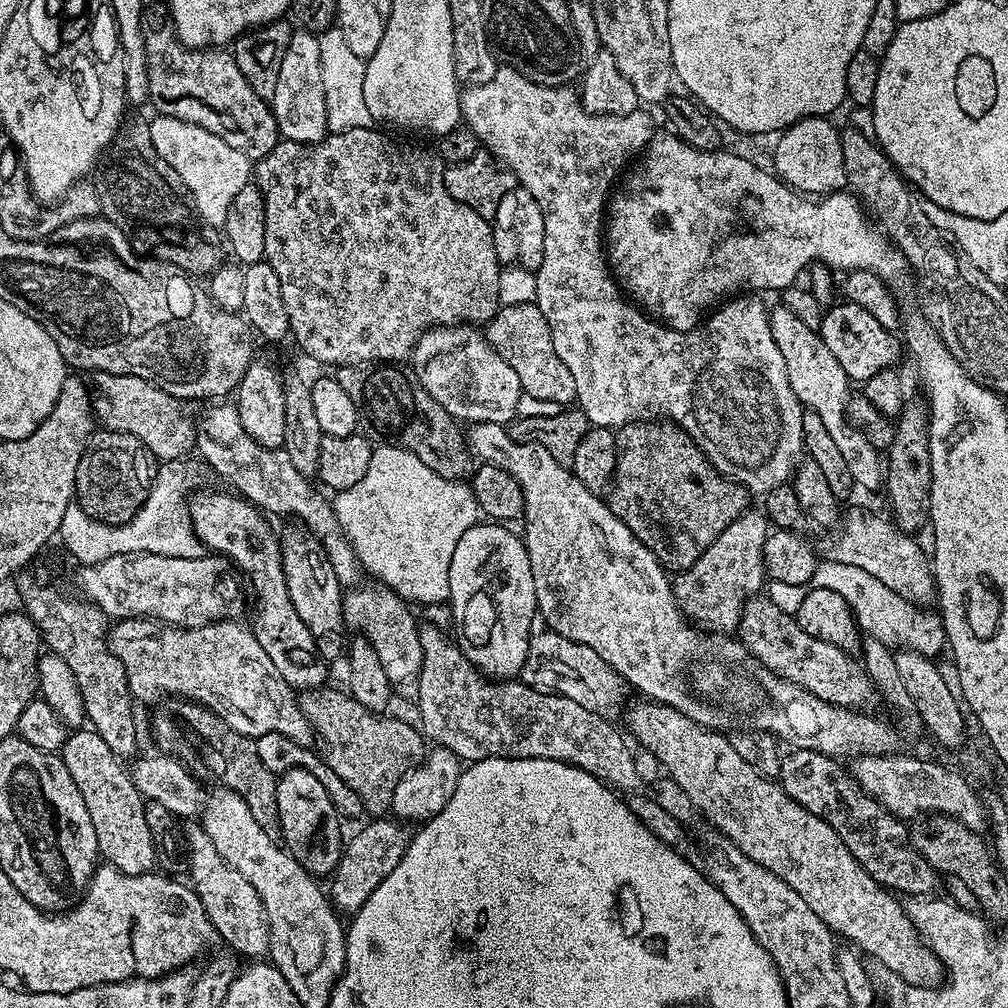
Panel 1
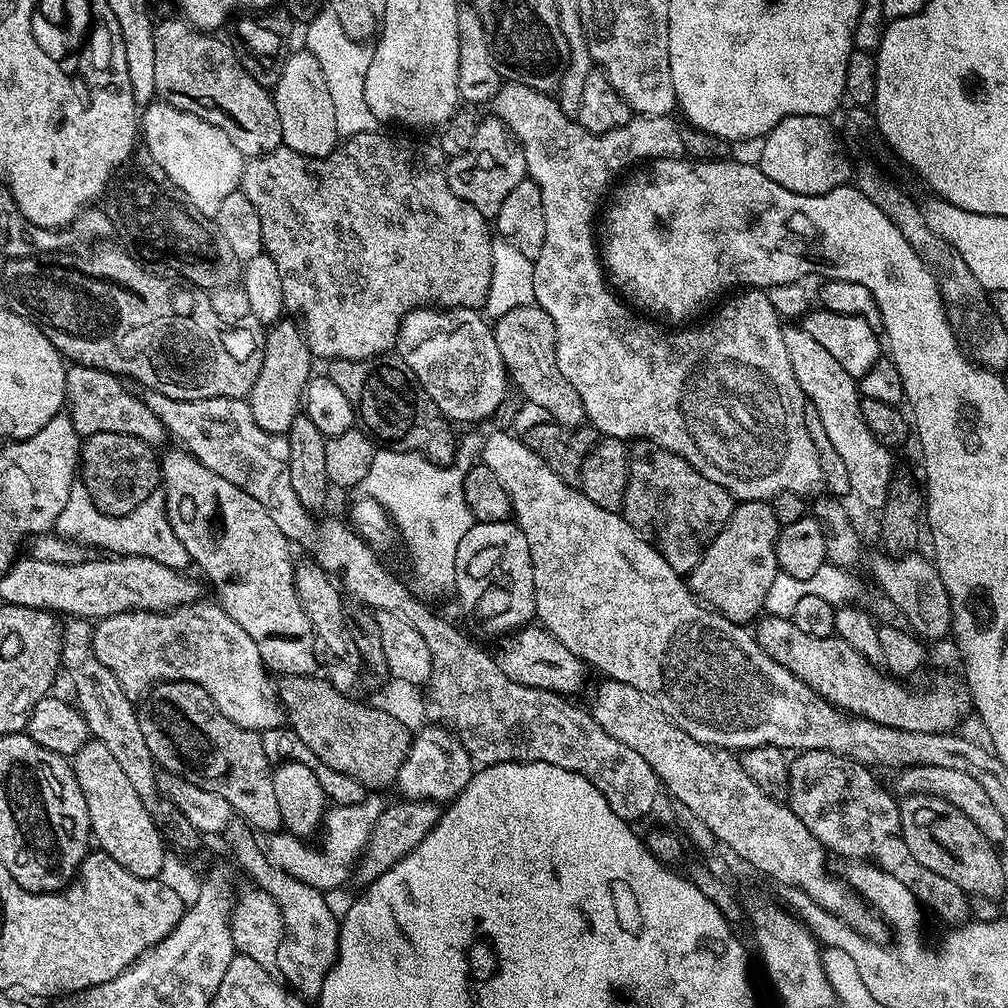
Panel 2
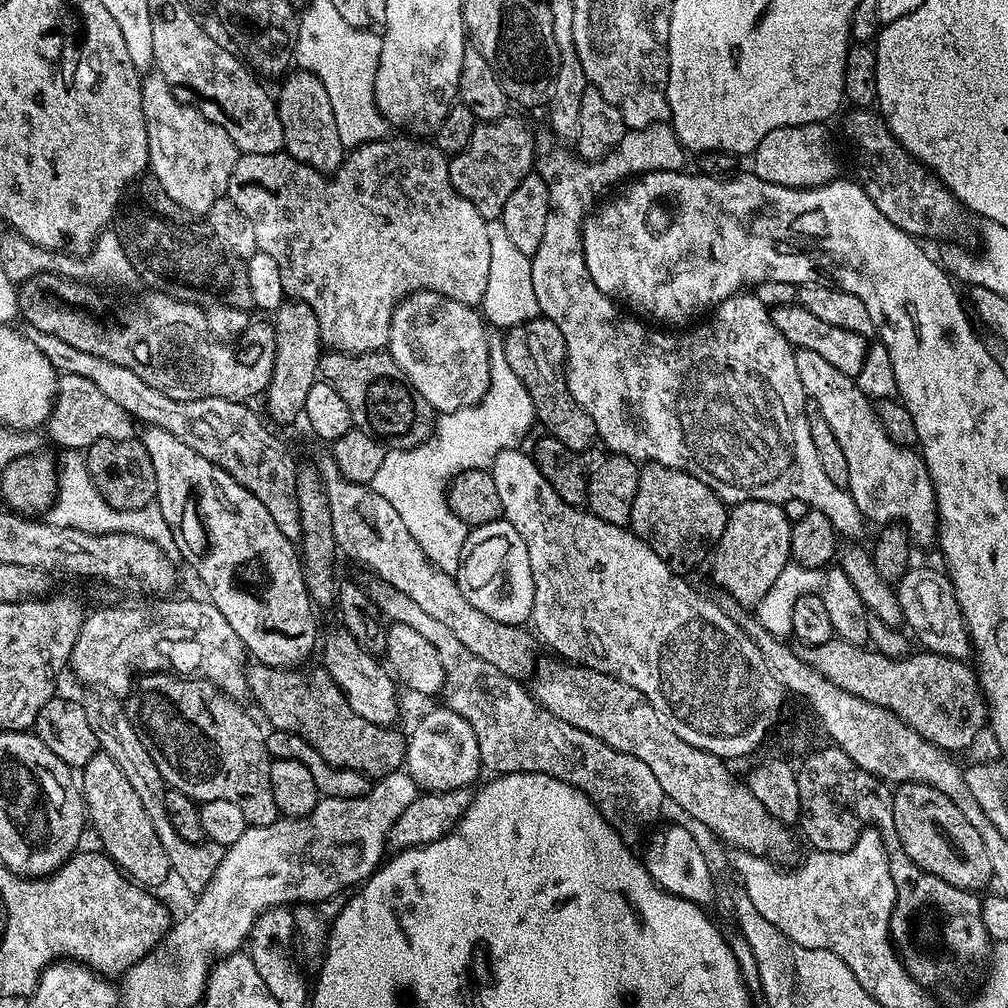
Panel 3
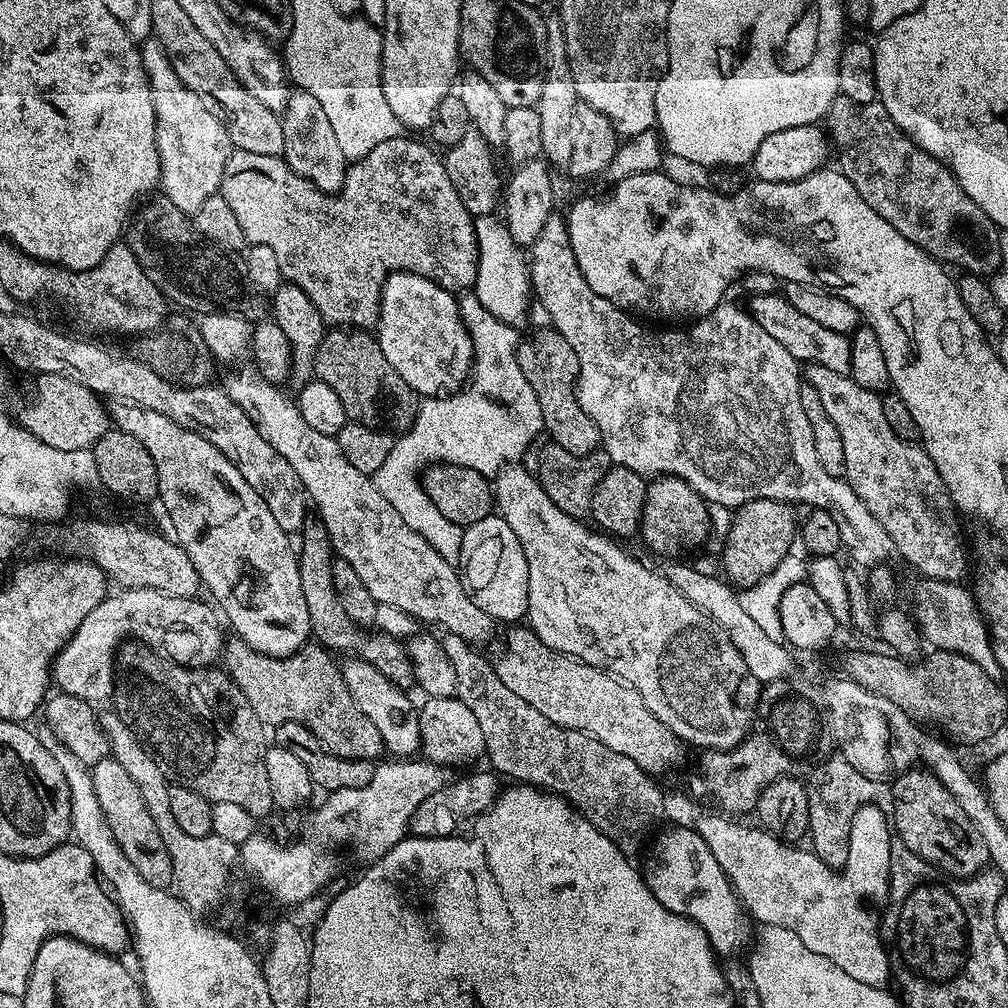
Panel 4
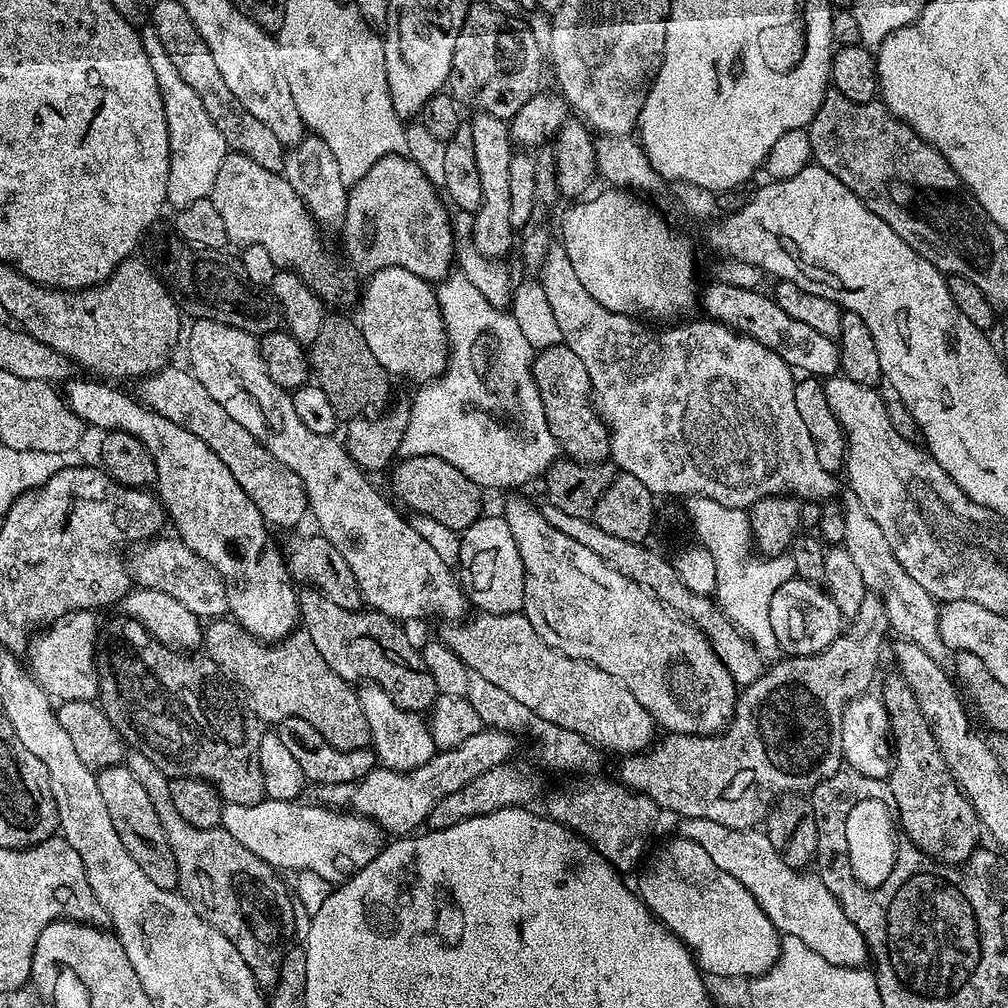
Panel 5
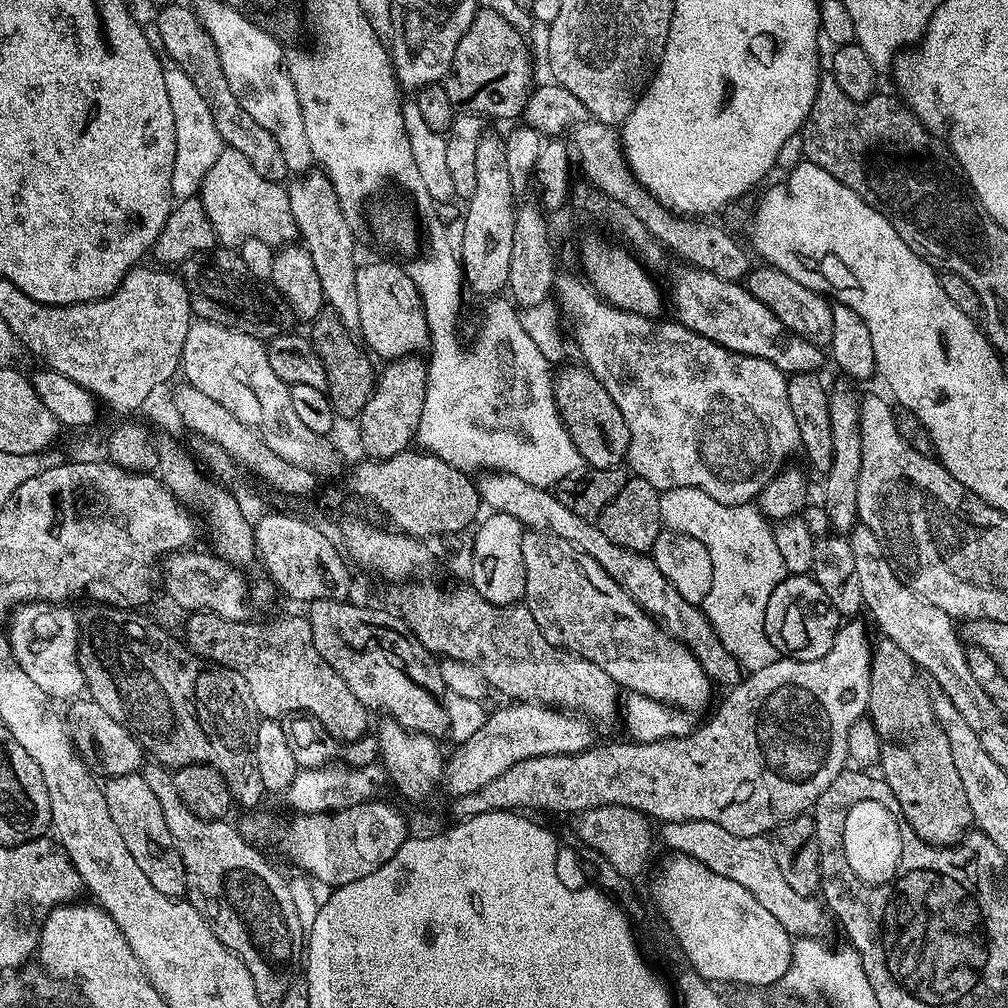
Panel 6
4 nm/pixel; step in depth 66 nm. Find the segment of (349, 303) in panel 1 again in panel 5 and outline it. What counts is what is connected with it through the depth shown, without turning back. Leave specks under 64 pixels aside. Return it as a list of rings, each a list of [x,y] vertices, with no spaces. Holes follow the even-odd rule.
[[[229,151],[222,167],[218,169],[218,178],[214,178],[210,198],[214,206],[218,206],[218,214],[222,214],[222,223],[226,226],[226,234],[233,245],[253,244],[270,250],[270,258],[274,258],[277,269],[297,272],[316,291],[317,296],[325,301],[331,302],[339,294],[336,276],[328,272],[328,256],[324,253],[323,242],[320,241],[321,229],[283,174],[265,170],[263,166],[258,166],[258,162],[254,162],[249,156],[243,156],[241,152]],[[397,154],[395,156],[387,156],[386,158],[378,158],[378,162],[374,162],[374,166],[370,166],[370,170],[366,170],[366,174],[362,174],[362,178],[358,181],[358,183],[351,185],[348,189],[348,205],[346,206],[346,214],[344,215],[344,223],[342,225],[342,231],[344,231],[344,252],[346,255],[348,255],[348,260],[350,263],[352,263],[352,268],[356,272],[364,272],[364,274],[371,274],[373,272],[376,272],[378,270],[382,270],[383,267],[402,267],[405,270],[408,270],[412,274],[420,275],[422,279],[429,281],[429,282],[440,282],[443,281],[444,277],[449,275],[453,271],[454,265],[452,265],[452,259],[457,259],[458,253],[456,254],[456,236],[454,233],[452,233],[452,224],[450,221],[448,221],[448,208],[449,205],[445,203],[445,201],[442,199],[441,193],[438,191],[436,193],[436,188],[434,185],[432,185],[432,180],[430,177],[427,176],[426,173],[423,172],[422,169],[419,168],[418,165],[415,164],[412,160],[407,160],[407,155],[404,154]]]

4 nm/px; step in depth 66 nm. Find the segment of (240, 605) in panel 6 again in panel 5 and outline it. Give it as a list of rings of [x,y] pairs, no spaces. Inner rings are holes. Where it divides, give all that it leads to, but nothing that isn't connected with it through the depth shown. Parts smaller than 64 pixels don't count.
[[[153,538],[135,549],[137,552],[133,554],[132,560],[130,556],[130,575],[133,581],[139,587],[162,590],[162,594],[178,598],[178,602],[182,602],[182,606],[186,606],[186,610],[190,610],[195,616],[223,617],[228,612],[228,588],[221,576],[179,538],[164,539]]]

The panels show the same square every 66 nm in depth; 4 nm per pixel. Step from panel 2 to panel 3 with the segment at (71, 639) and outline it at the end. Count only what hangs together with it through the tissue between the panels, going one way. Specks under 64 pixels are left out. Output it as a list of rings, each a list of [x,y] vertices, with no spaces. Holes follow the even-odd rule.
[[[92,694],[89,700],[83,701],[86,718],[90,722],[90,730],[94,730],[94,738],[99,751],[110,754],[114,762],[126,774],[130,786],[138,793],[146,814],[158,834],[158,842],[162,842],[162,850],[166,850],[166,858],[170,862],[175,879],[180,879],[192,894],[199,894],[214,878],[214,870],[218,870],[218,862],[222,862],[225,845],[205,842],[191,844],[178,838],[174,826],[170,826],[170,817],[166,815],[166,785],[162,774],[158,774],[158,766],[154,766],[154,758],[150,758],[150,750],[144,745],[144,740],[138,730],[130,722],[125,705],[115,696],[107,694]]]

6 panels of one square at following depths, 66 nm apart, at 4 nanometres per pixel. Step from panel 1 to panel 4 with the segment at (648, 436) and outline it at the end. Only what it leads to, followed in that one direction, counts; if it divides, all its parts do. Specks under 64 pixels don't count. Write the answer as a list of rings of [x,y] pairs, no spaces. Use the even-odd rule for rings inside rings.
[[[662,476],[653,479],[648,486],[646,494],[646,502],[642,510],[642,518],[640,519],[639,539],[644,539],[644,544],[652,552],[657,552],[660,556],[668,556],[664,558],[680,558],[683,552],[692,552],[704,539],[707,538],[708,532],[713,531],[712,519],[708,513],[710,505],[707,500],[703,500],[700,495],[685,482],[679,480],[676,476]]]

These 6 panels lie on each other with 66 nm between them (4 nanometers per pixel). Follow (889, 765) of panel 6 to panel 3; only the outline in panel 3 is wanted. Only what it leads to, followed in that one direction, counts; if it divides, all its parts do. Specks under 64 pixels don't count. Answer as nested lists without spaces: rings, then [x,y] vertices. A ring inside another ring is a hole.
[[[913,782],[899,785],[893,791],[891,831],[900,839],[897,840],[899,847],[904,849],[905,854],[919,868],[942,878],[950,886],[981,890],[980,888],[993,883],[990,857],[986,855],[986,846],[982,843],[982,834],[978,834],[978,830],[974,830],[974,826],[970,826],[970,822],[966,822],[962,810],[958,810],[958,806],[954,806],[954,802],[950,798],[946,798],[946,794],[942,794],[934,786]]]

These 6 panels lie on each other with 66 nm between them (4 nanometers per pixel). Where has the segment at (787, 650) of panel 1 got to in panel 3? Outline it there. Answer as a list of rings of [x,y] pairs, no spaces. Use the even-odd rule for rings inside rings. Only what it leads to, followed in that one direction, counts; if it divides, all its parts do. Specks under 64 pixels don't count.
[[[839,638],[805,649],[803,660],[818,670],[822,678],[866,702],[874,702],[874,706],[890,710],[902,718],[906,726],[922,734],[922,738],[949,754],[967,750],[977,733],[989,723],[988,701],[980,688],[977,669],[971,663],[927,650],[916,650],[907,658],[897,658]]]

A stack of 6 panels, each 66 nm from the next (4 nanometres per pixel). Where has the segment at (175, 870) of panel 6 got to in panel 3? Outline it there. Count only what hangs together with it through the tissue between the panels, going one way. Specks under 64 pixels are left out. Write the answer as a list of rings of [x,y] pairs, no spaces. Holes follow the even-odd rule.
[[[97,750],[79,773],[78,783],[84,793],[87,819],[91,827],[92,824],[96,827],[96,836],[100,839],[99,847],[116,867],[129,880],[149,890],[156,890],[159,884],[166,883],[168,876],[170,880],[173,870],[166,858],[166,850],[162,850],[162,842],[158,842],[158,834],[138,799],[138,793],[131,788],[118,762],[114,762],[110,754]]]

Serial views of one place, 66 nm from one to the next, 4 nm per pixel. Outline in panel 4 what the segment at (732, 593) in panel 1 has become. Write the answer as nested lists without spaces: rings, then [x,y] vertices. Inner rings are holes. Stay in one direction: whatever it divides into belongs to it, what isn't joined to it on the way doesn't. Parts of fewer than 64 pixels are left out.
[[[782,500],[746,502],[742,507],[735,509],[732,524],[723,540],[723,575],[741,589],[751,588],[762,578],[769,576],[782,562],[782,558],[786,558],[793,551],[792,543],[795,545],[798,540],[796,509]]]

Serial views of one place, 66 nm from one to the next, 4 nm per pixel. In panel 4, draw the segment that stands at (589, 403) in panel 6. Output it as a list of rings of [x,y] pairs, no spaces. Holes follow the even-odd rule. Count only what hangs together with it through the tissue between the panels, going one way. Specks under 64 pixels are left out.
[[[541,327],[533,331],[529,340],[521,339],[516,345],[518,366],[522,366],[522,374],[530,387],[534,389],[534,398],[538,398],[538,406],[542,406],[544,432],[549,436],[551,443],[562,446],[562,450],[570,450],[570,454],[579,456],[593,455],[601,447],[600,431],[598,426],[582,410],[576,397],[576,379],[580,376],[578,354],[574,354],[574,346],[562,338],[562,334],[555,328]]]

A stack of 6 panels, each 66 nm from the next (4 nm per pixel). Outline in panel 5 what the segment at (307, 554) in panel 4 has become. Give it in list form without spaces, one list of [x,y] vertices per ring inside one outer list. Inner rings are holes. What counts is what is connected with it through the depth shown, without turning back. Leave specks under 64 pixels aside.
[[[308,586],[305,589],[305,592],[303,589],[299,593],[300,620],[303,631],[310,634],[310,642],[314,642],[314,646],[318,646],[318,654],[322,654],[322,658],[326,658],[326,666],[330,666],[330,670],[334,670],[334,674],[338,674],[349,682],[360,680],[359,682],[377,684],[382,690],[386,690],[386,694],[390,694],[390,698],[394,698],[394,702],[398,702],[400,708],[411,712],[424,714],[431,709],[432,705],[436,703],[438,695],[436,683],[426,666],[421,649],[412,645],[411,638],[400,629],[403,627],[397,621],[387,618],[367,620],[362,614],[363,611],[351,612],[346,610],[346,606],[338,606],[338,602],[326,598],[326,594],[322,594],[317,588]]]

